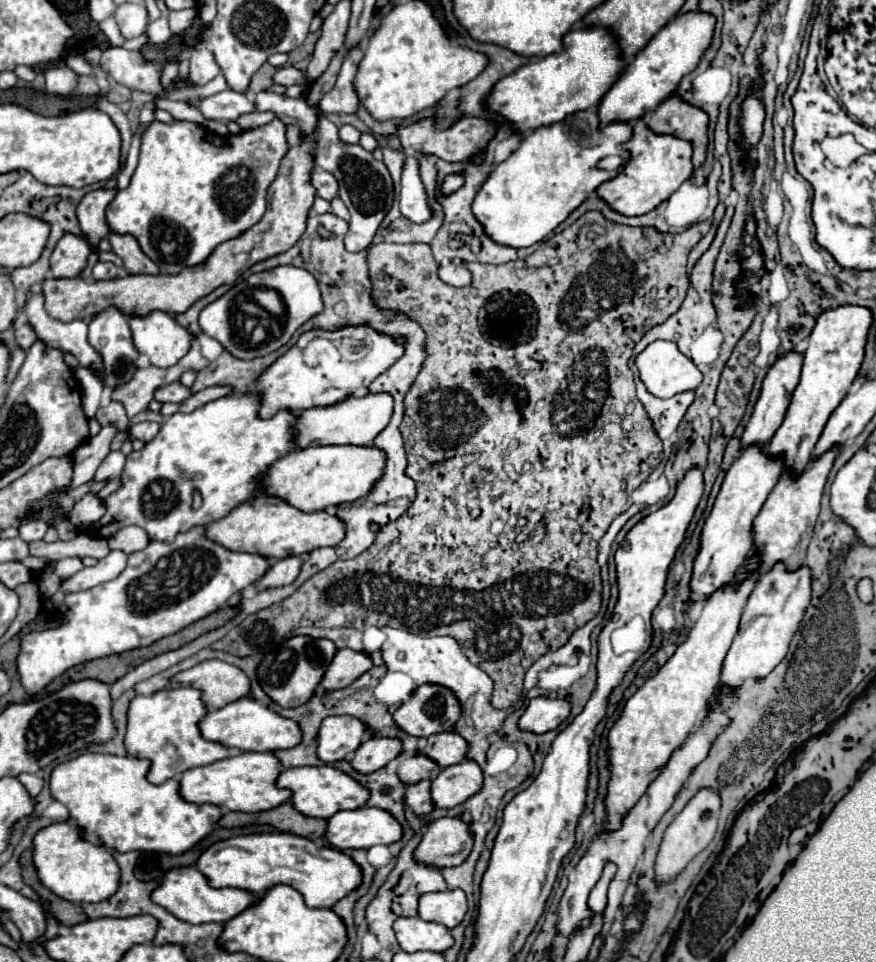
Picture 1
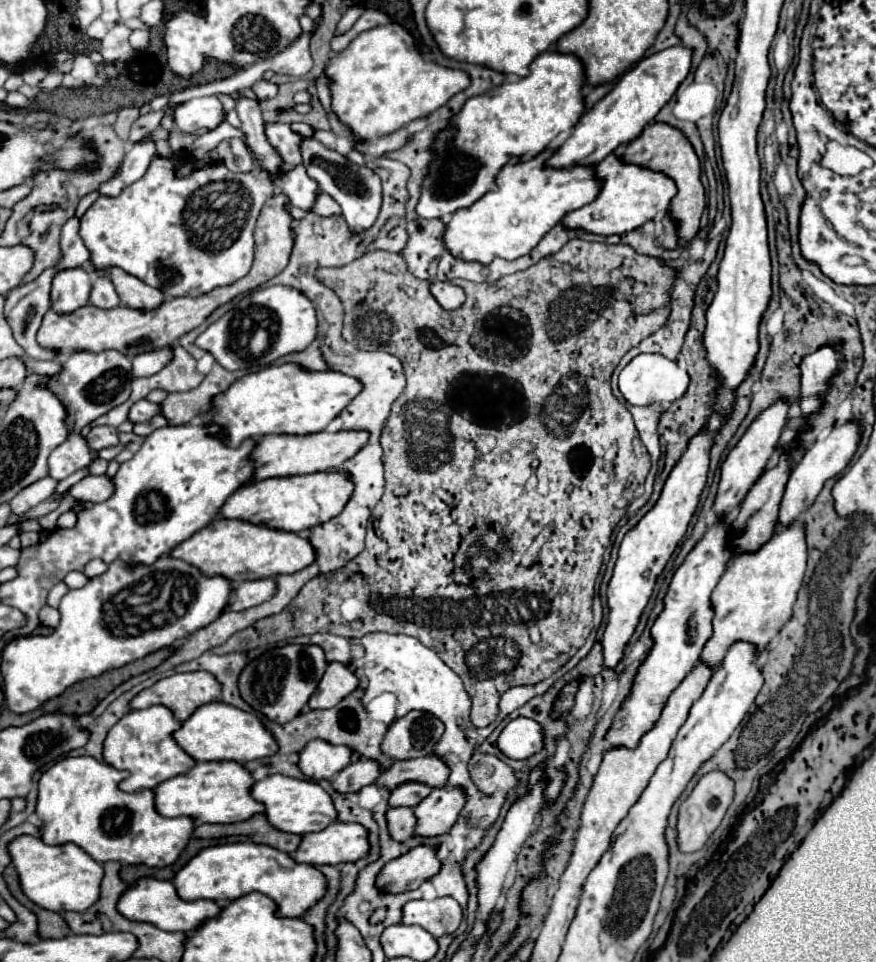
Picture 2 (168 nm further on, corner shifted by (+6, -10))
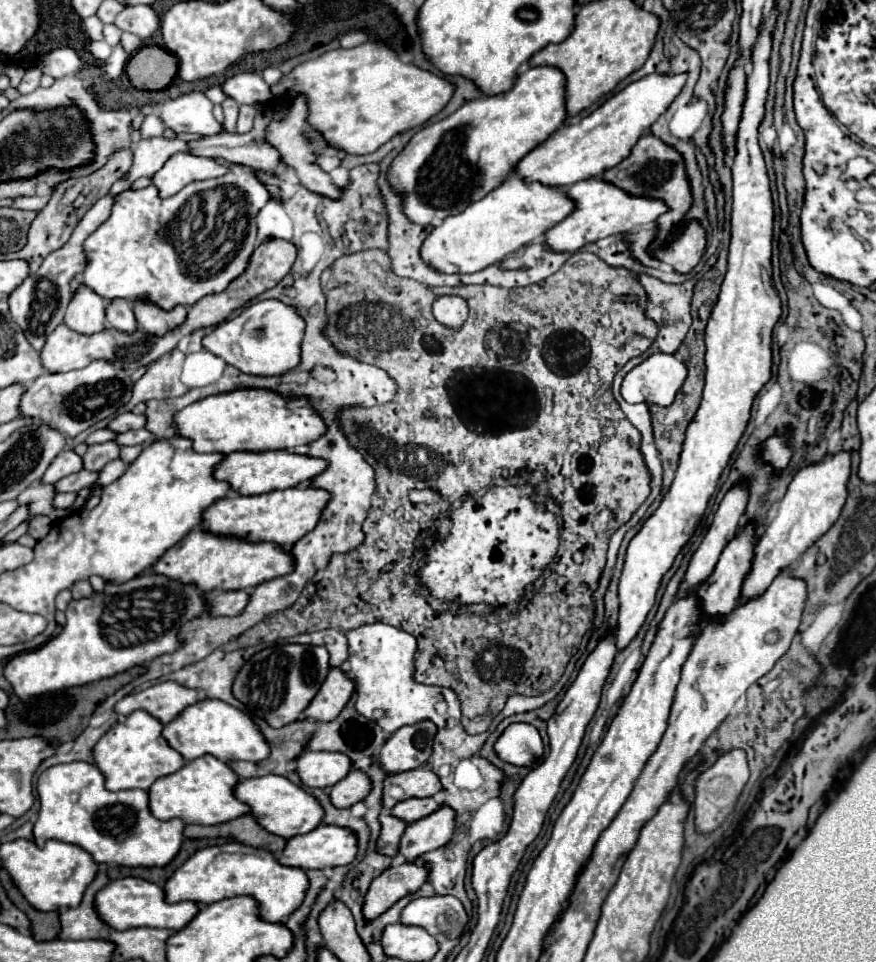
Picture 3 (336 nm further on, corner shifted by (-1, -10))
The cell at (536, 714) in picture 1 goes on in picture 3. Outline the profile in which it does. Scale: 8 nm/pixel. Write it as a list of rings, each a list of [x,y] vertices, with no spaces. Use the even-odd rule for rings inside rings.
[[[509,724],[495,742],[497,756],[513,766],[531,766],[543,756],[543,742],[535,726]]]

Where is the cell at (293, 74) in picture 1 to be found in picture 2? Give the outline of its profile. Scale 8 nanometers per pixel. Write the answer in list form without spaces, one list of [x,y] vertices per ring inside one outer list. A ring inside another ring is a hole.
[[[260,80],[252,86],[252,90],[256,92],[258,100],[268,100],[268,98],[274,98],[278,94],[278,86],[274,82],[268,82],[268,80]]]

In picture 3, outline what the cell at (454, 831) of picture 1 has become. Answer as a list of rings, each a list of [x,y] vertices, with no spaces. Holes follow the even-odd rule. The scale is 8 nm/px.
[[[405,862],[397,868],[387,868],[381,876],[377,876],[371,882],[365,894],[363,918],[367,922],[373,922],[377,916],[389,910],[397,900],[417,892],[423,886],[423,882],[427,882],[425,866]]]

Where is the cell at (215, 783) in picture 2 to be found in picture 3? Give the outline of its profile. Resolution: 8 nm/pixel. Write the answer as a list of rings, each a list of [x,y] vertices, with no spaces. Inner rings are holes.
[[[201,756],[189,760],[181,770],[157,778],[153,786],[147,790],[149,794],[149,808],[157,820],[171,820],[181,818],[185,824],[219,824],[231,818],[239,818],[249,812],[249,806],[239,802],[233,794],[239,776],[215,756]]]

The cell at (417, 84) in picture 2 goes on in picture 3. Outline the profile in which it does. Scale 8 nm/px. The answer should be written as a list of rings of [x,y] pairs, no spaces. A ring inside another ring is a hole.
[[[365,42],[361,46],[355,46],[351,50],[331,50],[325,52],[313,60],[307,60],[299,66],[295,66],[289,74],[283,74],[283,78],[271,86],[271,106],[279,102],[285,94],[295,92],[299,96],[305,96],[307,100],[307,124],[311,130],[319,132],[325,140],[325,144],[339,148],[347,154],[363,156],[375,152],[379,146],[389,142],[395,134],[423,126],[429,118],[433,118],[453,96],[453,86],[427,70],[421,70],[413,64],[405,64],[397,58],[397,54],[387,48],[381,42]]]

